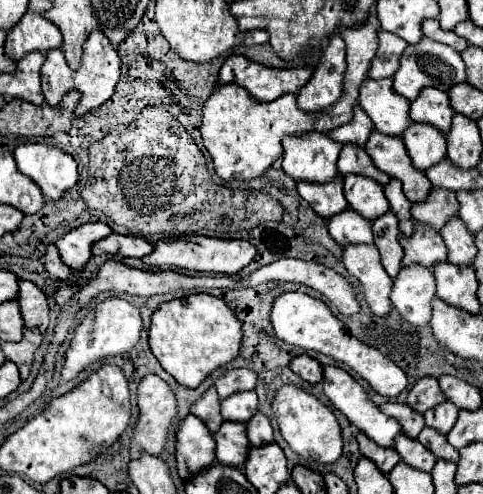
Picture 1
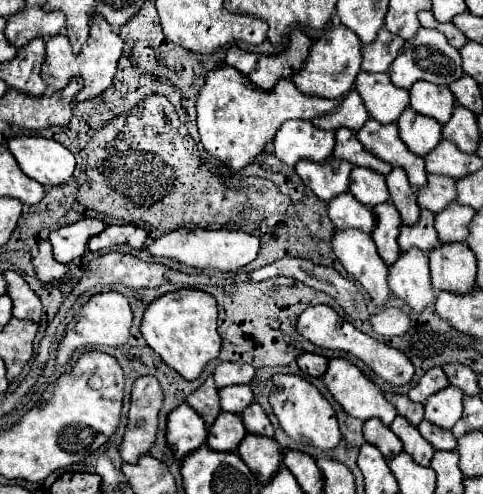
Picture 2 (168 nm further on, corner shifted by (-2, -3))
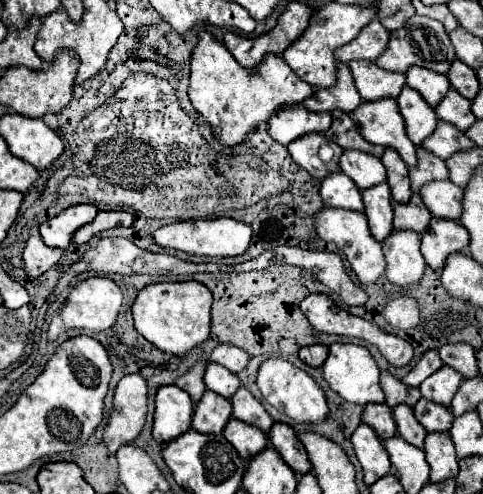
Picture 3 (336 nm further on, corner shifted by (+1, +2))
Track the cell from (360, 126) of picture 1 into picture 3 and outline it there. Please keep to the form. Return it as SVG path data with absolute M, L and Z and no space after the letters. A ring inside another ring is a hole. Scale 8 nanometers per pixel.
M344 62L338 64L338 82L334 86L316 90L302 104L310 112L332 112L332 110L342 110L346 114L354 112L362 104L362 98L354 86L354 78L350 74L348 64Z

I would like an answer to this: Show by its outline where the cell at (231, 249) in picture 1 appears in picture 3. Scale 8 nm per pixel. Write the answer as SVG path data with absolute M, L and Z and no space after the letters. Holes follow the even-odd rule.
M216 218L216 220L194 220L194 222L178 222L178 224L162 226L152 236L156 244L162 248L172 248L196 256L226 258L226 256L242 256L248 250L252 242L252 228L232 218Z

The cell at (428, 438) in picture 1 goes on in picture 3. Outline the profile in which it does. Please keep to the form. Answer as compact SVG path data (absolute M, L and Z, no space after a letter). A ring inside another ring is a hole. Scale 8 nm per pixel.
M420 398L418 404L414 406L414 416L430 434L432 432L448 432L454 422L450 408L434 406L434 402L428 402L424 398Z

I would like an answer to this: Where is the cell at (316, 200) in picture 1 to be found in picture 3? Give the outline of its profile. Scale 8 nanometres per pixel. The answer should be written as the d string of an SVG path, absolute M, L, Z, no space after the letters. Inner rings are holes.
M306 134L306 138L298 138L296 142L292 142L288 146L288 152L290 152L292 160L298 166L302 166L310 176L314 176L316 180L322 180L328 174L340 172L338 160L340 160L344 150L338 144L334 144L334 142L328 142L324 134ZM322 144L330 144L332 150L334 150L334 158L330 162L322 162L318 158L318 150L320 150Z

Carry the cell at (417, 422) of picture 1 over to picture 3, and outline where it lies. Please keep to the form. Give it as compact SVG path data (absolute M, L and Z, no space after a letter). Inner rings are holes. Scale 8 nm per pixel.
M382 372L380 376L380 386L386 394L386 404L390 408L398 406L398 404L406 404L410 408L414 408L414 404L420 400L420 390L418 388L410 388L404 386L400 380L396 380L392 374Z

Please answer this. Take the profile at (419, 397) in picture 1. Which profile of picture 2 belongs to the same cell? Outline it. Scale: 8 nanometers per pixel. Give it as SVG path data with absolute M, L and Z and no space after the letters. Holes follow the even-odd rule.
M433 367L433 369L429 369L429 371L421 377L421 381L409 391L409 399L411 399L411 401L417 401L417 403L425 403L429 395L437 393L441 387L447 387L447 385L449 385L449 381L447 381L447 375L443 373L443 369L441 369L441 367Z

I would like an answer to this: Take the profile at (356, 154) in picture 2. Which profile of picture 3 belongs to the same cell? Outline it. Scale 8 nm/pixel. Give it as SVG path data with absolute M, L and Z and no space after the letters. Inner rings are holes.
M342 110L332 112L332 126L330 126L330 130L326 130L326 138L330 138L330 142L336 142L338 146L342 146L344 150L360 150L360 152L372 154L376 158L380 158L384 154L382 146L370 144L358 134L358 128L354 126L354 122Z

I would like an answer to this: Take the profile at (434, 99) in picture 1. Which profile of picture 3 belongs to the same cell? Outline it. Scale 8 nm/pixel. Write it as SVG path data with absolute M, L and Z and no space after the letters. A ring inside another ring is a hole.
M412 66L406 72L406 84L412 90L418 90L418 94L422 94L422 98L428 102L428 106L438 106L438 102L446 96L446 92L450 90L450 82L446 76L430 72L426 68L420 66Z

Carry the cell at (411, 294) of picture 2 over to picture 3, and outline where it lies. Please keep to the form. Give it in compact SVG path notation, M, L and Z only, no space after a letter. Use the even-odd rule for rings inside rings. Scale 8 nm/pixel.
M394 230L382 242L386 256L386 278L396 286L412 286L420 282L426 262L420 254L420 234L412 230Z

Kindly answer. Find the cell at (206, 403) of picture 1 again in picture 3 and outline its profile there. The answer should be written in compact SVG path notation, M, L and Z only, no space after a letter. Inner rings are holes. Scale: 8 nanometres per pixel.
M196 362L196 366L188 374L184 374L176 380L176 386L182 388L184 392L188 392L194 402L200 402L202 394L206 392L204 372L206 372L206 362Z

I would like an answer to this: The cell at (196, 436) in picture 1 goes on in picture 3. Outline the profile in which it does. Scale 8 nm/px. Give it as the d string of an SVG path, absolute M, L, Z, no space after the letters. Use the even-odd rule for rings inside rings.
M162 386L156 394L156 412L152 436L160 444L168 444L192 428L194 402L178 386Z

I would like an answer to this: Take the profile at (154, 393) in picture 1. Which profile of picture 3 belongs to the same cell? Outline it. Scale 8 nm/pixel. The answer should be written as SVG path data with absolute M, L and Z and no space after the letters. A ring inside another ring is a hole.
M140 374L124 376L114 392L112 418L104 430L104 442L110 454L116 454L120 446L132 444L146 424L148 386Z

